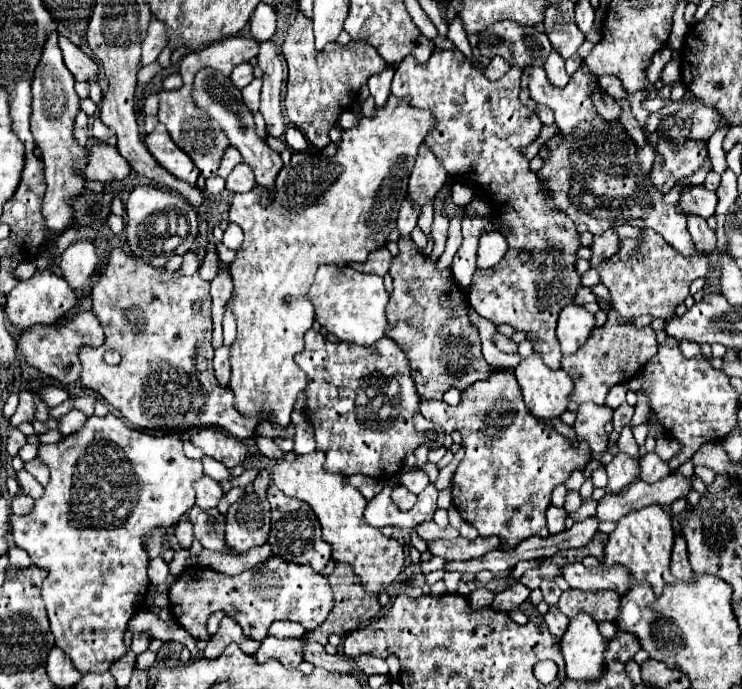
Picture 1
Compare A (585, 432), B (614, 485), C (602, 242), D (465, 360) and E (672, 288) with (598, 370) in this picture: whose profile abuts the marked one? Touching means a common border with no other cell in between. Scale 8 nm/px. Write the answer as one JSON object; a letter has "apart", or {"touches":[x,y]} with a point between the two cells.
{"A":{"touches":[592,402]},"B":"apart","C":"apart","D":"apart","E":{"touches":[618,313]}}

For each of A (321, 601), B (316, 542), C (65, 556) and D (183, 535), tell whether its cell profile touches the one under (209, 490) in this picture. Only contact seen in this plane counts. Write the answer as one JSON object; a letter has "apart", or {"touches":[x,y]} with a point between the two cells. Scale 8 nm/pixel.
{"A":"apart","B":"apart","C":{"touches":[194,489]},"D":"apart"}

